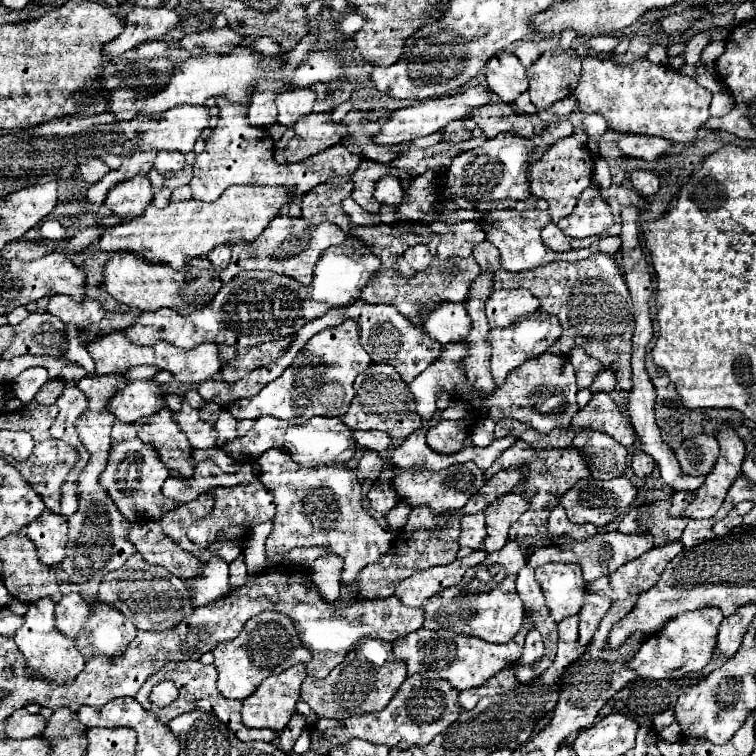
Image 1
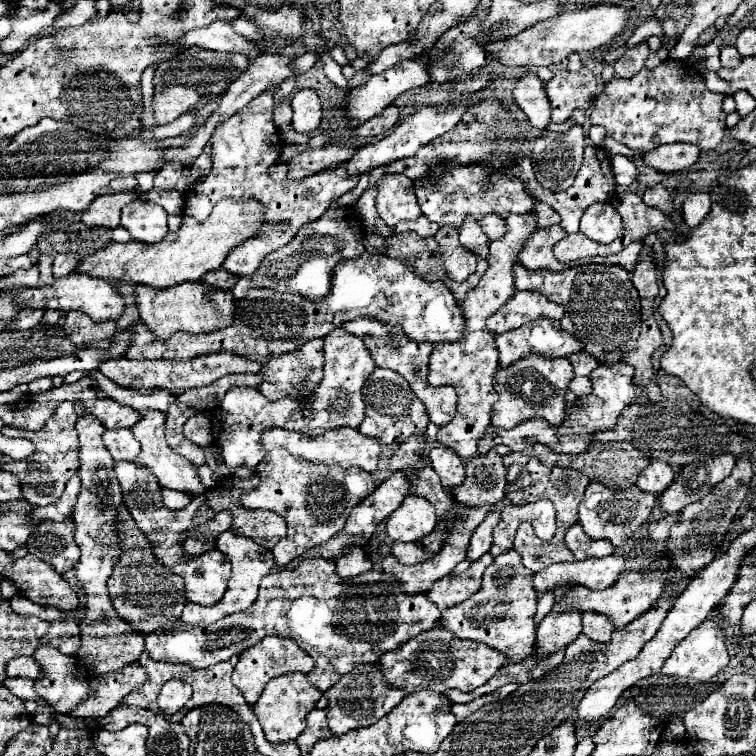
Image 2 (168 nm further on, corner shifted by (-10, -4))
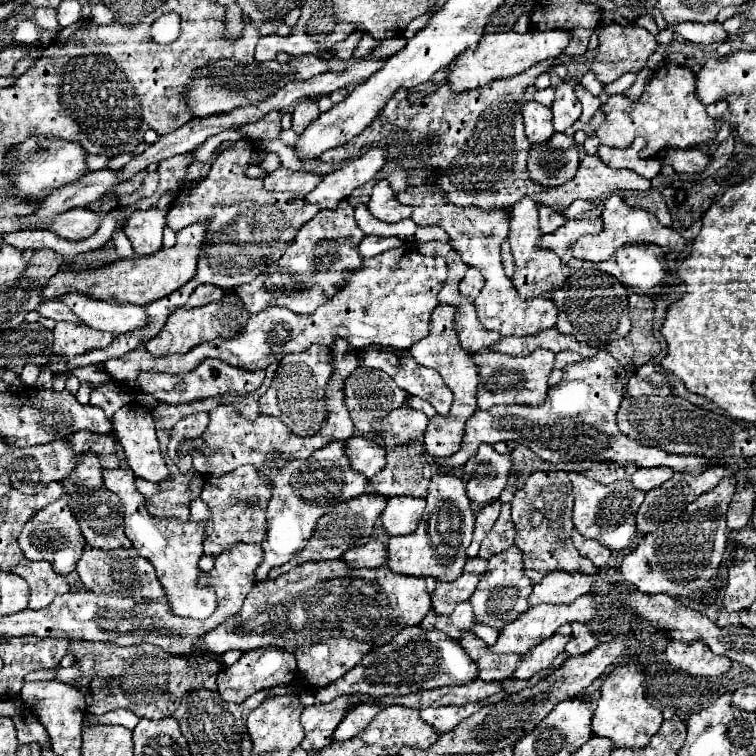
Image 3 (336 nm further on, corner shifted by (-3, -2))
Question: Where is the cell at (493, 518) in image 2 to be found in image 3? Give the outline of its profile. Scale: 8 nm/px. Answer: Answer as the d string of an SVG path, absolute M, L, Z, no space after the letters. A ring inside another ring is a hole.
M491 502L491 504L483 506L483 508L475 514L475 532L473 532L473 542L471 542L471 546L467 548L467 556L469 556L469 558L477 556L479 546L481 546L483 538L487 536L487 532L493 528L493 524L495 524L499 512L501 512L501 502Z

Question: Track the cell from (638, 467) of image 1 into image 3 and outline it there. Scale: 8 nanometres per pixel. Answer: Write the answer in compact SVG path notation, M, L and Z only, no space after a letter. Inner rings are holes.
M659 466L659 468L639 468L639 470L633 474L631 482L633 482L633 486L635 486L637 490L647 492L647 490L653 490L653 488L661 486L661 484L667 482L671 476L673 476L673 470L669 470L669 468L665 468L665 466Z

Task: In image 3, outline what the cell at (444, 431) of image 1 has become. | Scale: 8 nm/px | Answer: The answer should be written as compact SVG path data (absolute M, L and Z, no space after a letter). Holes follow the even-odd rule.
M435 474L427 490L427 506L423 518L413 534L389 538L389 568L405 576L433 576L441 582L453 582L461 576L465 566L465 550L471 544L475 514L461 478L453 474Z

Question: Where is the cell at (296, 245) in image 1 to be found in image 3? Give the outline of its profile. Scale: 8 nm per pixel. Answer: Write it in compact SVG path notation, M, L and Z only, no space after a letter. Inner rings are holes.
M349 200L341 202L341 206L333 212L317 212L317 216L297 232L293 246L289 246L289 250L285 250L285 254L273 262L265 274L259 274L253 282L239 286L235 294L243 300L251 314L269 306L283 306L305 316L313 314L319 306L333 298L341 286L345 286L345 274L361 268L363 260L357 252L357 244L363 236L365 232L357 226Z

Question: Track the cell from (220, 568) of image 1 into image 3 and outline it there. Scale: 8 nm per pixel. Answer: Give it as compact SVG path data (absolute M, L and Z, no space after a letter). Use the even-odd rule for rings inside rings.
M125 468L103 470L105 488L115 492L123 504L125 516L125 534L139 550L139 556L149 560L157 572L157 578L165 592L169 594L169 608L177 616L189 618L209 618L215 610L215 594L207 586L197 586L197 578L201 574L197 562L203 556L203 532L205 522L177 522L177 520L159 520L147 514L145 510L145 496L141 496L135 488L135 474Z

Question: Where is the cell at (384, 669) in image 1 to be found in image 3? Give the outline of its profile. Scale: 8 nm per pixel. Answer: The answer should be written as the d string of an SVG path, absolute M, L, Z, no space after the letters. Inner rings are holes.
M361 704L361 706L355 706L355 710L351 710L345 720L341 722L341 726L337 726L337 730L333 732L333 738L337 742L345 742L345 740L351 740L355 738L357 734L361 734L369 722L373 720L375 714L381 712L381 706L375 706L375 704Z

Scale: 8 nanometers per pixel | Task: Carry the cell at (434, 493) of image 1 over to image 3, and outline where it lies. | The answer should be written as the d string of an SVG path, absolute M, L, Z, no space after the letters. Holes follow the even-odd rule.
M481 444L477 456L463 466L463 482L469 500L475 504L495 502L507 484L509 470L509 454L499 454L491 444Z

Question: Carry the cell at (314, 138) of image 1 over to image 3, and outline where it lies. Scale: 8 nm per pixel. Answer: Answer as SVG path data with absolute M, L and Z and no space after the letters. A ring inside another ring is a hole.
M277 168L271 172L265 180L263 186L269 192L293 192L293 194L309 194L317 184L321 182L319 174L313 172L291 172L287 168Z

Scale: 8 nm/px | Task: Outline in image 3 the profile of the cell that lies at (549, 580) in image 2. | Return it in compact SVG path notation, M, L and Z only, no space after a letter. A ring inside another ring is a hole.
M553 572L543 578L543 582L533 586L533 594L529 596L529 606L537 606L541 602L547 604L571 604L575 598L587 594L593 586L593 578L585 578L585 574L561 574Z

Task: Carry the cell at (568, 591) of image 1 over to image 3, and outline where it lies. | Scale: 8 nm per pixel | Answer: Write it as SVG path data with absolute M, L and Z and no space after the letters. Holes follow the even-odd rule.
M565 624L557 630L557 634L553 634L553 638L543 640L541 646L535 646L533 650L529 650L529 654L521 658L521 662L517 664L517 670L513 672L513 678L529 680L537 672L549 668L555 656L565 650L565 644L569 642L569 638L571 638L571 626Z

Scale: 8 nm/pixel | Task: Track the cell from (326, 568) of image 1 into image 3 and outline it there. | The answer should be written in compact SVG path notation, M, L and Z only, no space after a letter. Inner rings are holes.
M371 540L363 546L355 546L351 550L347 550L341 558L345 558L345 562L349 562L349 566L367 566L367 568L377 568L381 564L387 564L387 546L383 540Z

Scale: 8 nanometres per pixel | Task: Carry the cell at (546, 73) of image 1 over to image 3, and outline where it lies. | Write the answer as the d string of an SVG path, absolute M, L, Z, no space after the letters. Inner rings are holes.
M567 80L555 90L555 102L551 108L555 132L565 132L581 116L581 102L575 96L575 84L575 80Z

